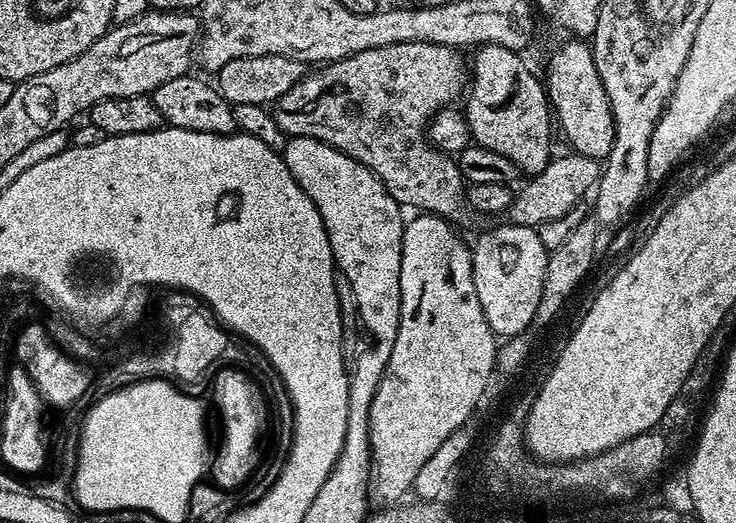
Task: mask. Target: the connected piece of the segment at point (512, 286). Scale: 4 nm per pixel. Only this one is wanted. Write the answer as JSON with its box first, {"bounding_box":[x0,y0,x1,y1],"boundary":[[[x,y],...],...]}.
{"bounding_box":[470,224,549,338],"boundary":[[[504,224],[477,238],[470,261],[472,288],[476,291],[475,303],[484,314],[489,333],[497,332],[503,338],[511,338],[527,333],[527,328],[533,327],[549,255],[539,231],[524,224]]]}

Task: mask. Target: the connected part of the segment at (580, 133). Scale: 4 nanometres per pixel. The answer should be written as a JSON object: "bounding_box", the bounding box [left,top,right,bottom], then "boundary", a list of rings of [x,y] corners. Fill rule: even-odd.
{"bounding_box":[546,38,616,161],"boundary":[[[568,38],[549,58],[546,91],[559,135],[561,132],[568,139],[568,144],[572,147],[569,149],[577,156],[607,161],[616,137],[614,114],[606,86],[602,86],[602,78],[598,78],[598,66],[594,66],[592,49],[583,39]]]}

